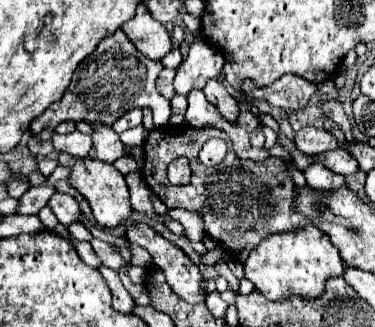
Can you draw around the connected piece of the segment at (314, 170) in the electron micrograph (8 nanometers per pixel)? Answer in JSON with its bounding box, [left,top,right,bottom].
[304,164,346,190]

